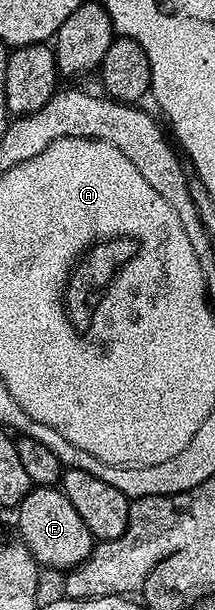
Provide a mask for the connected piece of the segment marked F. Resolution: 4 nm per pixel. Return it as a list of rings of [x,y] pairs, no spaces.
[[[50,485],[32,487],[29,495],[25,495],[25,499],[17,506],[18,513],[18,540],[28,549],[37,565],[44,570],[70,571],[91,554],[93,538],[89,527],[85,527],[85,522],[81,520],[81,515],[77,515],[73,503],[65,499],[62,488]]]

